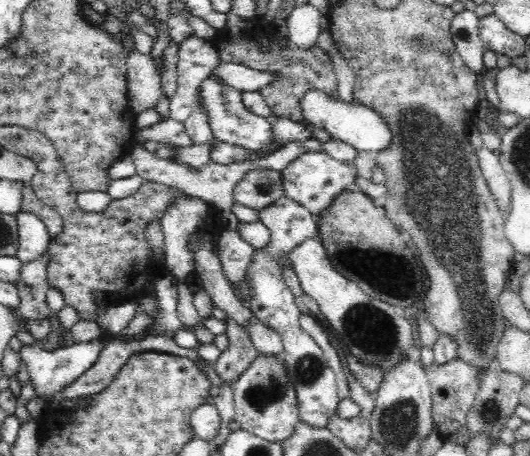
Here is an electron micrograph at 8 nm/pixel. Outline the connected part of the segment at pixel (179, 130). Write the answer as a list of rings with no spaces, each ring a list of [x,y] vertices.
[[[170,115],[161,117],[151,127],[135,129],[135,140],[138,143],[151,141],[159,144],[171,144],[175,148],[191,145],[191,138],[186,134],[183,123],[173,119]]]

